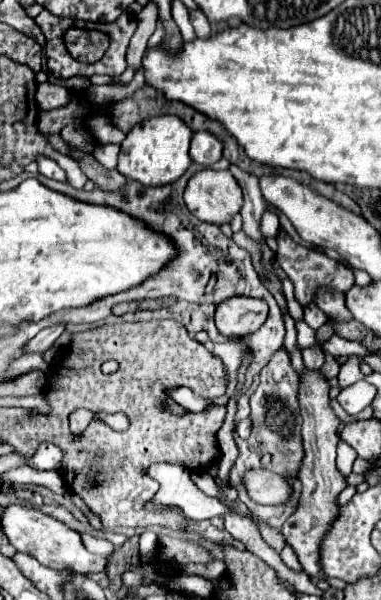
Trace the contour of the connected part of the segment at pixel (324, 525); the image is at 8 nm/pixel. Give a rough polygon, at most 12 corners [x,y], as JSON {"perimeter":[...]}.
{"perimeter":[[321,372],[301,376],[305,458],[299,508],[281,532],[325,580],[321,546],[347,478],[335,468],[339,420]]}

